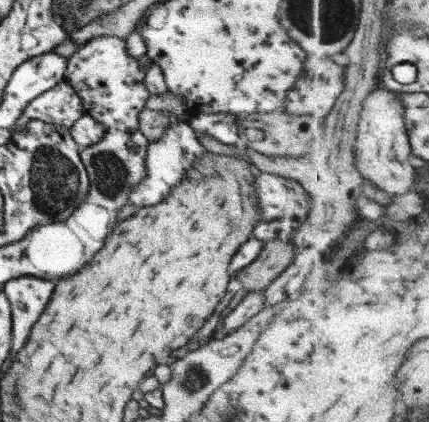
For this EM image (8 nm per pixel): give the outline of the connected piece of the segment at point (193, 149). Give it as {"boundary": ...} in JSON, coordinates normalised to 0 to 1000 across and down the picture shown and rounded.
{"boundary":[[[403,284],[382,306],[380,320],[368,332],[343,334],[338,370],[338,415],[317,436],[308,455],[296,460],[301,481],[312,493],[350,491],[368,483],[410,434],[445,403],[452,377],[480,363],[471,344],[457,332],[457,318],[436,289]]]}

